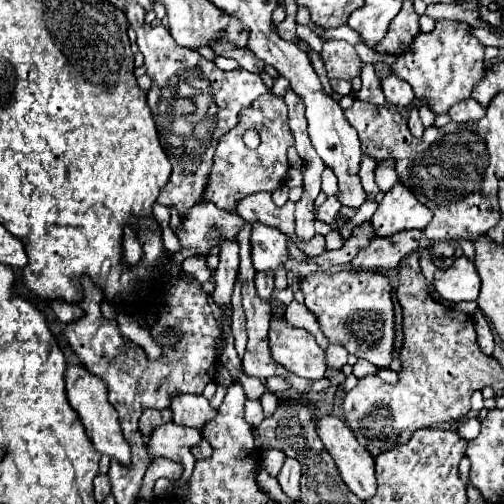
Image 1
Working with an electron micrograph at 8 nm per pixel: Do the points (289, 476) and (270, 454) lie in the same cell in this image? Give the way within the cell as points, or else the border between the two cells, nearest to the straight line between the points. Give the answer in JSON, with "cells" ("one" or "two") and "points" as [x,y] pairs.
{"cells":"two","points":[[277,478],[277,475],[279,475],[279,471],[281,471],[283,463],[285,462],[286,456]]}

